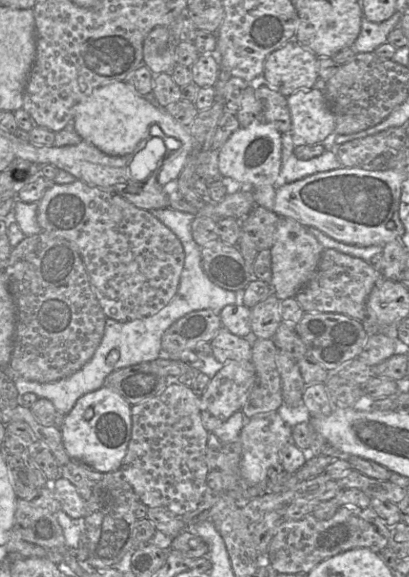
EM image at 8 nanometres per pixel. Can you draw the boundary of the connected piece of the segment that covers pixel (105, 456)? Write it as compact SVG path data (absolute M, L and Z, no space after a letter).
M103 386L77 400L73 409L65 415L61 435L63 446L72 460L83 462L101 473L119 470L131 438L131 405L116 391Z

